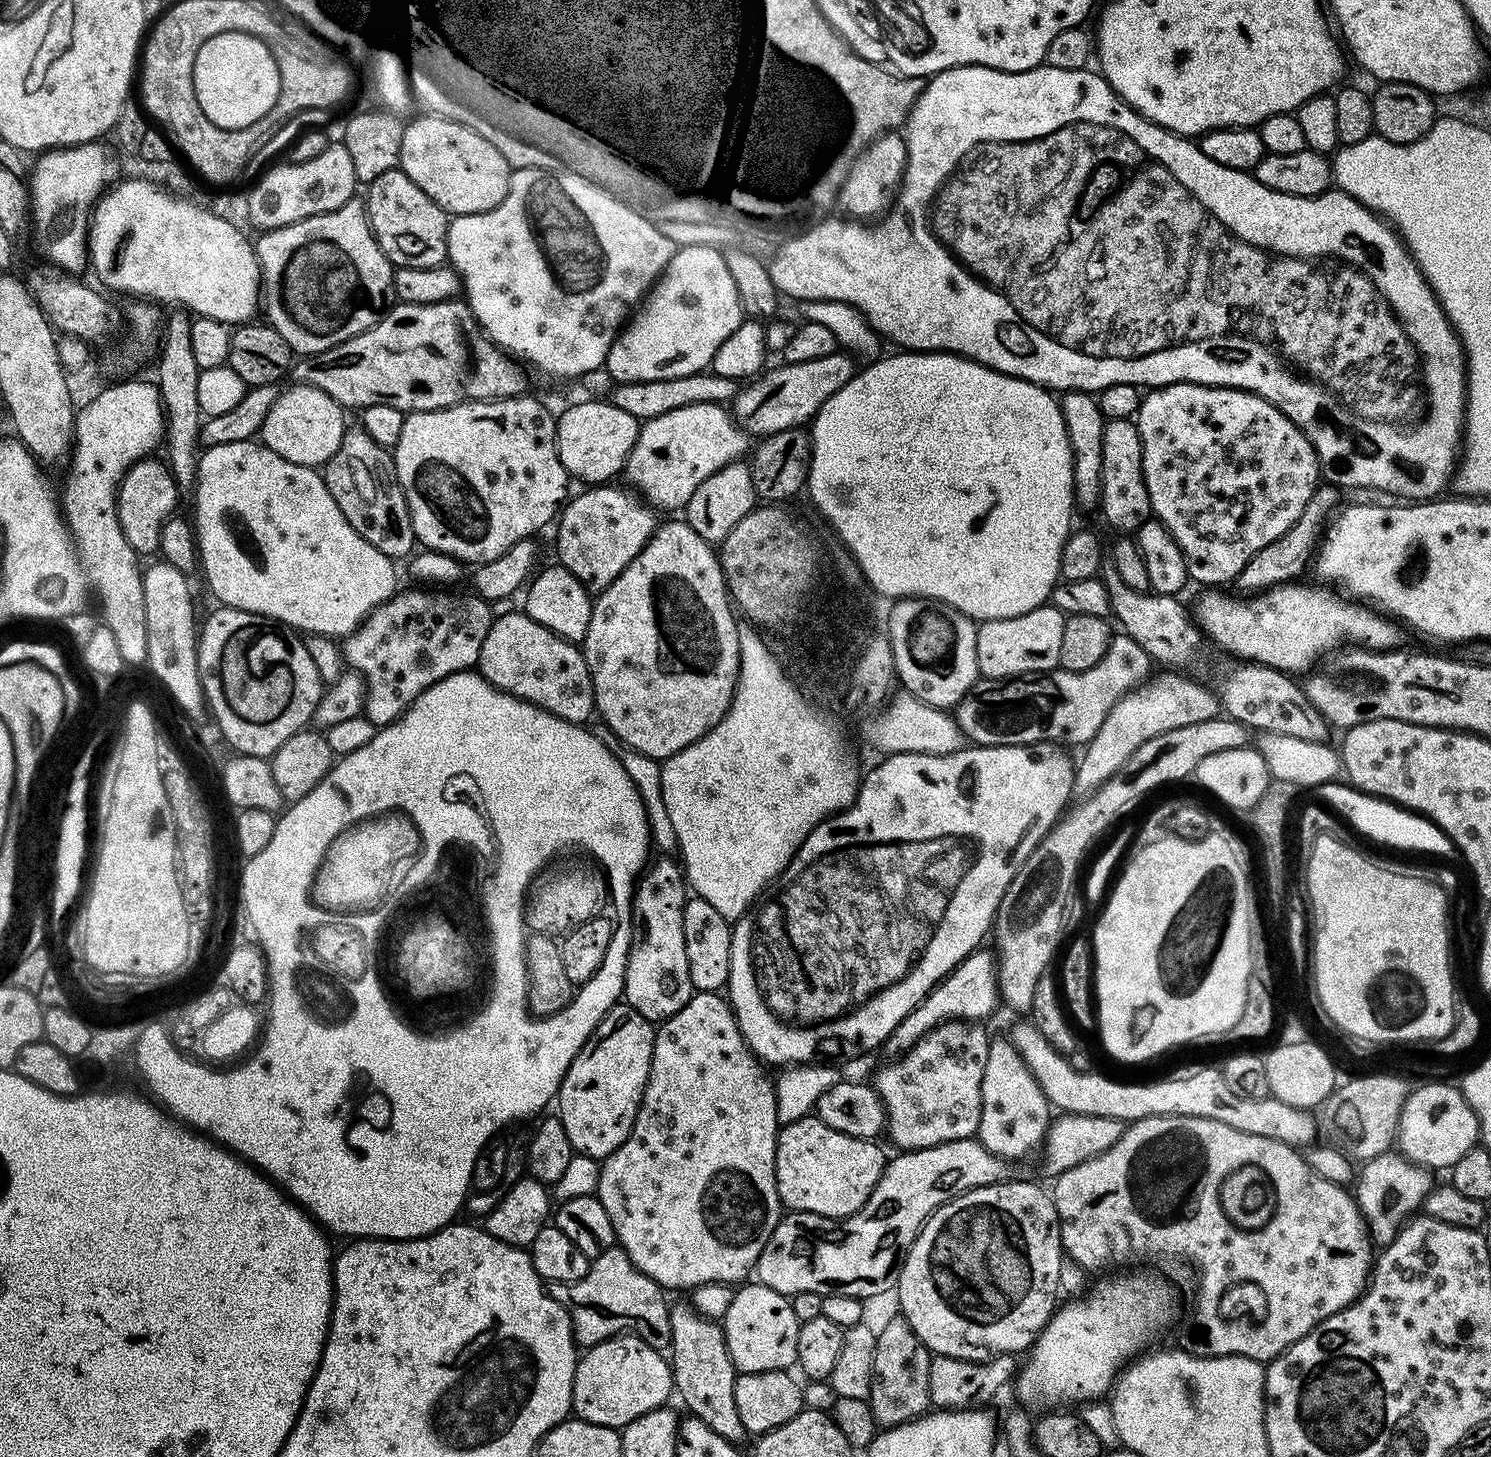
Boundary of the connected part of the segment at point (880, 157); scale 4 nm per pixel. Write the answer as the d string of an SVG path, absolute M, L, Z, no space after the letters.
M899 131L884 133L856 159L856 165L850 170L846 182L840 187L839 207L844 207L849 212L847 213L849 217L859 218L864 222L887 213L892 206L892 201L896 199L907 166L907 139Z

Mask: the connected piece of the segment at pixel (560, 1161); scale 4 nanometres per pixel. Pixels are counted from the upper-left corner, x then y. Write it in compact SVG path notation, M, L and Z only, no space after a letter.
M552 1114L552 1116L545 1115L540 1125L536 1128L536 1137L533 1138L532 1144L527 1145L528 1159L527 1159L527 1175L520 1179L520 1181L509 1187L502 1195L497 1199L496 1207L491 1212L487 1213L483 1217L482 1226L489 1232L494 1238L498 1238L498 1242L506 1242L510 1246L515 1248L522 1248L525 1250L531 1249L534 1238L538 1238L538 1233L543 1228L549 1227L550 1217L554 1212L554 1200L548 1197L548 1192L544 1189L544 1184L552 1184L552 1186L559 1185L562 1174L566 1171L566 1166L569 1165L574 1153L570 1146L570 1138L566 1138L566 1126L562 1126L559 1115Z

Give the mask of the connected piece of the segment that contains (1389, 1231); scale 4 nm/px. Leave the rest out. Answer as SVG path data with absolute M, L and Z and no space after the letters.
M1396 1150L1383 1152L1363 1161L1354 1181L1354 1199L1368 1224L1369 1233L1377 1241L1380 1239L1381 1245L1391 1242L1401 1225L1413 1214L1421 1211L1425 1198L1434 1191L1432 1176L1429 1169L1408 1160Z

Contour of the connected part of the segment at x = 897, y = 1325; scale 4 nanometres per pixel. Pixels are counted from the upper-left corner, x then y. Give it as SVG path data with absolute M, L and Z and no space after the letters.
M893 1315L893 1320L888 1320L884 1325L879 1325L876 1333L876 1345L874 1346L874 1374L872 1375L872 1395L870 1403L872 1405L872 1416L876 1420L877 1425L880 1426L895 1426L898 1424L905 1424L907 1420L917 1420L919 1416L925 1415L929 1411L932 1399L930 1398L930 1362L933 1358L933 1353L929 1352L926 1345L920 1343L920 1339L914 1334L911 1324L904 1319L903 1316Z

